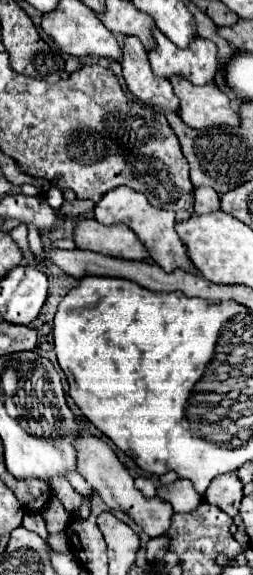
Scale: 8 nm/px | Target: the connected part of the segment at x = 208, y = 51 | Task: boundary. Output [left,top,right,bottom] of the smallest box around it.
[149,30,217,84]

